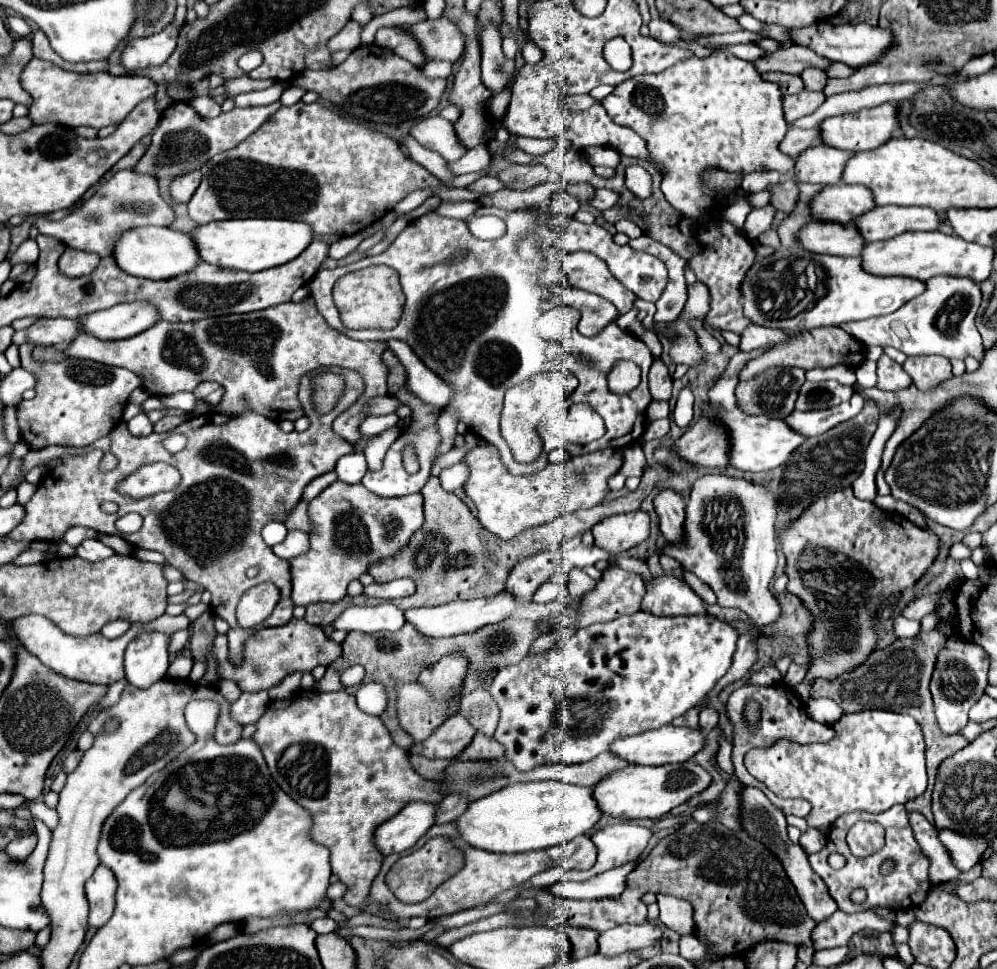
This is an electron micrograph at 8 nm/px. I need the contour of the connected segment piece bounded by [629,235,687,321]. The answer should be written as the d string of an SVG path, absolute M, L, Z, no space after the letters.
M641 235L637 239L631 239L629 245L637 251L645 251L651 253L655 257L659 257L667 271L669 271L669 287L665 287L663 295L661 295L661 303L657 303L657 313L655 313L655 321L677 321L685 301L687 301L687 285L685 285L685 259L681 259L675 251L671 251L667 245Z

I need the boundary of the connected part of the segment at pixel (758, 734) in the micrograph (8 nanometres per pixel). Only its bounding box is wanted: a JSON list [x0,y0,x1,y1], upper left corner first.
[727,685,837,817]

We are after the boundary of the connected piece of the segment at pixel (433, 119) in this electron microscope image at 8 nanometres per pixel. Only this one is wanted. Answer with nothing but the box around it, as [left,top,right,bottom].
[409,115,465,161]

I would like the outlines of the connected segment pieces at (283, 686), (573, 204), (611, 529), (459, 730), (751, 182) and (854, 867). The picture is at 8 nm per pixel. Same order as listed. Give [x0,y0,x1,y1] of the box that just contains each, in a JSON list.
[[269,671,301,701],[551,191,579,215],[591,509,651,555],[423,715,475,759],[742,171,780,193],[809,805,939,913]]

